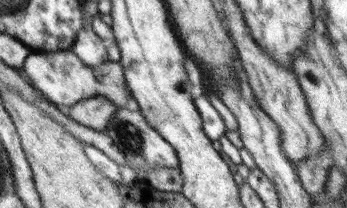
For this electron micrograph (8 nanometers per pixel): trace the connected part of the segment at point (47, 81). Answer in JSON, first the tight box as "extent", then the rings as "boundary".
{"extent":[23,49,133,107],"boundary":[[[71,49],[61,52],[32,51],[24,60],[23,68],[31,84],[56,106],[68,105],[68,107],[72,107],[83,99],[98,95],[112,99],[118,106],[125,106],[129,99],[133,99],[125,80],[122,64],[119,61],[108,61],[102,65],[90,67]]]}

